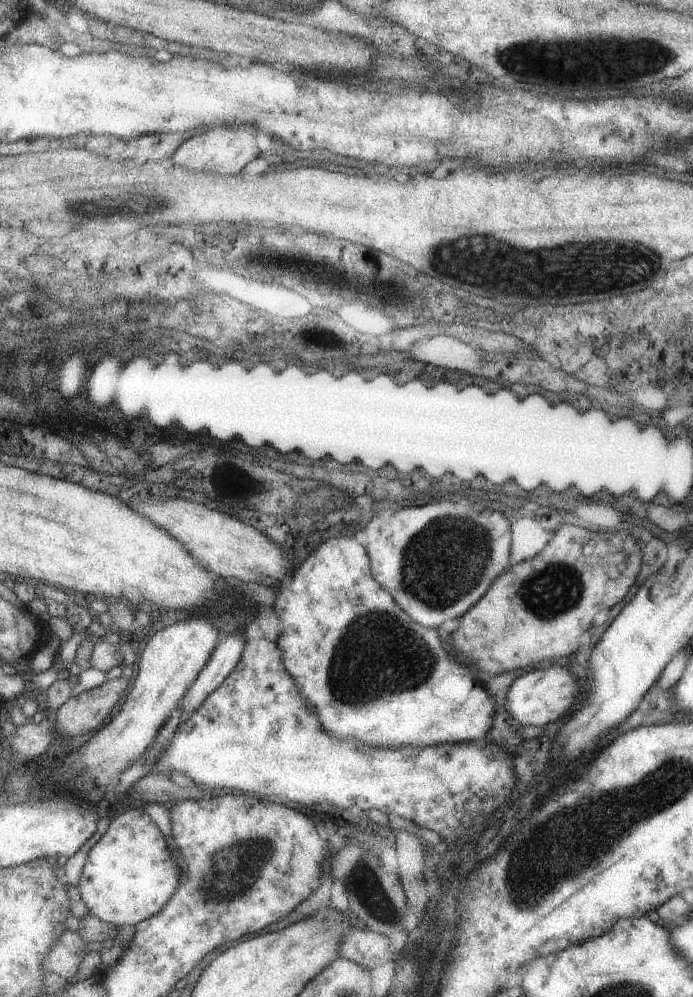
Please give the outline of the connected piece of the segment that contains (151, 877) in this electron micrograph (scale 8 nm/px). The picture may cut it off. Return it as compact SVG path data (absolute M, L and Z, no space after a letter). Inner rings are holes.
M144 806L122 812L109 822L104 835L89 851L81 878L77 884L81 898L90 914L117 926L137 926L141 921L159 914L176 896L182 883L182 870L173 855L173 844L163 836Z

